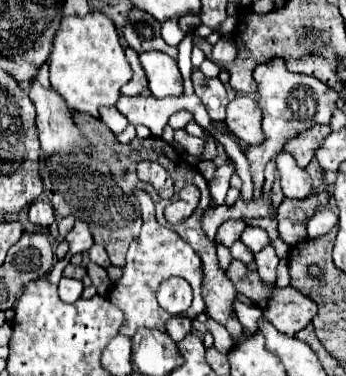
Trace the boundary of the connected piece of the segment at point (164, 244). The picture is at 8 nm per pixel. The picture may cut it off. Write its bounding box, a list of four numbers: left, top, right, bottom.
[110,193,204,337]

